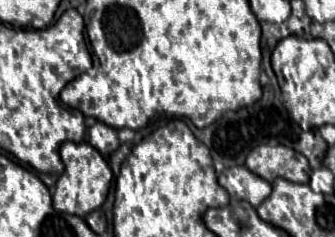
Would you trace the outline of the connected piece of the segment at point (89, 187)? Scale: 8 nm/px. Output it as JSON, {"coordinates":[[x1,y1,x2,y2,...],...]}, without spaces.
{"coordinates":[[66,142,60,148,60,158,66,168,56,182,56,194,52,196,54,208,58,212,86,218,92,210,96,210,104,204,110,184,112,184,112,170,106,164,106,160,100,156,100,152,96,152,96,148,92,148,88,142,80,142,80,144]]}

